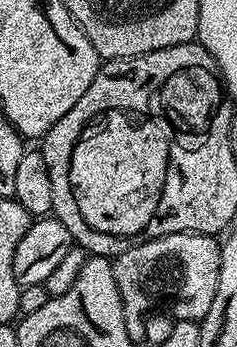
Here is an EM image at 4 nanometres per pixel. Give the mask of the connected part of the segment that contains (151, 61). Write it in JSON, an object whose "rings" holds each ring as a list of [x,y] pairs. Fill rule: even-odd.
{"rings":[[[189,41],[176,47],[164,47],[160,51],[145,53],[139,57],[125,57],[119,61],[106,61],[99,68],[97,75],[88,83],[88,91],[80,95],[76,107],[64,115],[52,128],[46,132],[40,141],[40,152],[44,163],[48,163],[48,175],[52,179],[52,213],[60,223],[72,235],[75,246],[85,249],[87,254],[95,257],[113,259],[120,256],[129,247],[122,243],[122,231],[92,225],[88,219],[80,219],[74,201],[68,195],[66,187],[66,167],[68,167],[68,147],[72,139],[76,137],[80,125],[92,115],[100,111],[118,111],[128,115],[136,125],[148,125],[148,123],[164,123],[166,125],[166,75],[178,73],[182,75],[186,67],[190,65],[214,65],[212,73],[219,73],[218,66],[214,64],[214,57],[203,45]]]}

